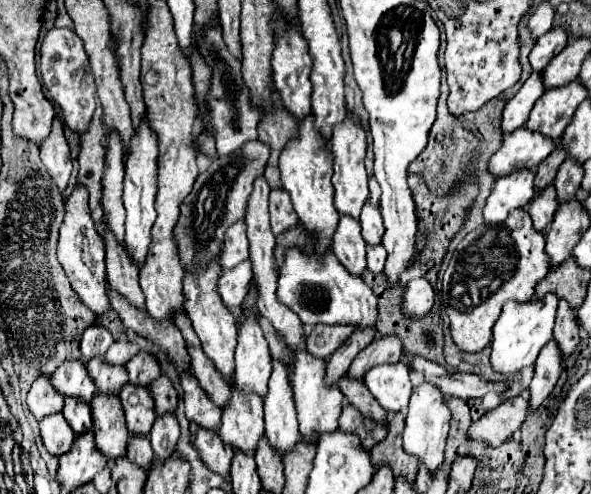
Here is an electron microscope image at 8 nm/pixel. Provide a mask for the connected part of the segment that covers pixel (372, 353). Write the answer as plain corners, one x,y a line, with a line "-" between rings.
378,337
374,339
356,359
352,361
346,377
362,381
364,375
376,365
394,365
402,357
402,347
398,337

